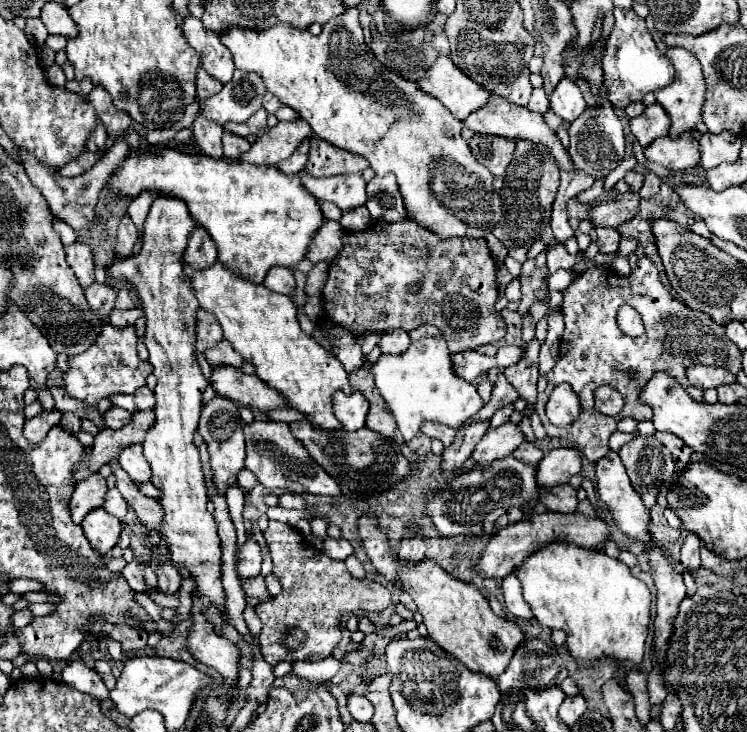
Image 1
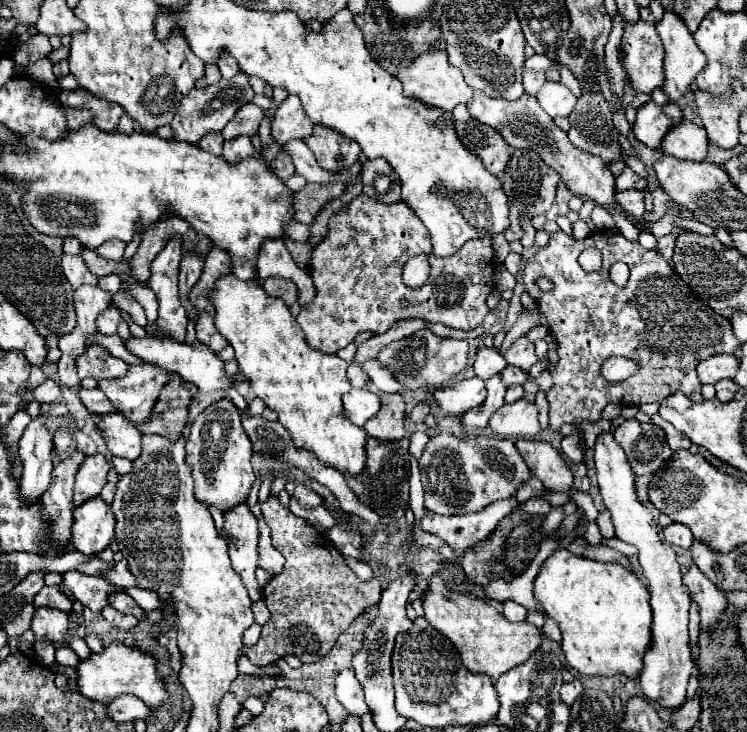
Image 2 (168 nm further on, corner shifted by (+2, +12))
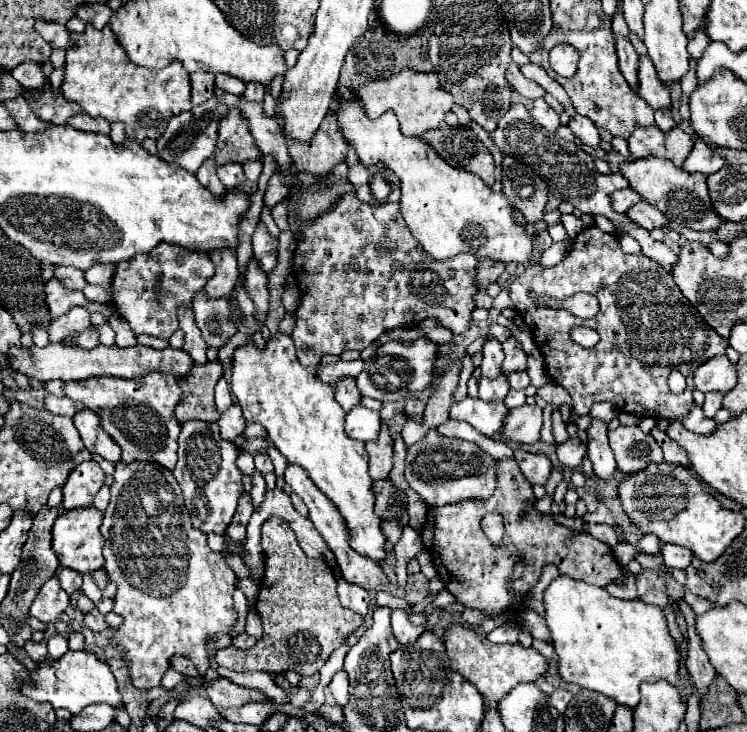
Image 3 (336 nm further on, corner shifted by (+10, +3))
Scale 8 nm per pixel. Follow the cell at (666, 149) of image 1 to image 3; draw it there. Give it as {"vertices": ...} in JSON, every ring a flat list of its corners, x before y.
{"vertices":[[696,139,682,169,686,169,688,173,710,175,710,173,716,173,724,165,726,165,726,161,718,153,714,153,702,139]]}

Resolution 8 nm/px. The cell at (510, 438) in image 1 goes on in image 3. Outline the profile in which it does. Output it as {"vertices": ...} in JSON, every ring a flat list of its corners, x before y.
{"vertices":[[522,405,510,409,502,425,502,435,514,443,536,443,542,427,542,409,538,405]]}

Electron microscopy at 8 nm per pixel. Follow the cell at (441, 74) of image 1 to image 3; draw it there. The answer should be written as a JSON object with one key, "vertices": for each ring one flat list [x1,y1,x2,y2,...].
{"vertices":[[404,69,398,75,382,81,372,81,364,87,356,87,354,93,364,101,366,115,376,119,384,111,392,109,400,121,400,129,406,137,422,137,428,129,438,129,444,125,446,113,452,109,454,101,450,97,450,91,440,87,436,73,418,73,412,69]]}

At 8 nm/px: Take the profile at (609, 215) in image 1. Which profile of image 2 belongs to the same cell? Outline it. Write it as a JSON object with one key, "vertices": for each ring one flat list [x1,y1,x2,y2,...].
{"vertices":[[630,190,630,192,618,192,618,204,626,208,632,216,644,214,644,192]]}

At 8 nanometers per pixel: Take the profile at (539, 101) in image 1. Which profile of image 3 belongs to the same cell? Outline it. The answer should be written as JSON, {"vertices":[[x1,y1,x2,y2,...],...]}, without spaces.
{"vertices":[[510,63,510,67,508,67,508,71,506,71,506,79,508,79,508,83,522,95,522,97,528,97,528,99,538,99,538,97,542,97,546,91,536,83,536,81,530,81,530,79,526,79,522,73,520,73,520,69,518,69,518,65,516,63]]}

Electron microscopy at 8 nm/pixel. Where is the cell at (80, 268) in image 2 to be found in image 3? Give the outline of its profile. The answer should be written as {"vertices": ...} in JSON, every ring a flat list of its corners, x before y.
{"vertices":[[50,279,46,283,46,303,50,309,50,317,56,319,60,315,64,315,70,307,80,305,88,311,102,311,102,305,96,301,88,301,84,297,82,291,74,291,74,289,66,289,58,279]]}

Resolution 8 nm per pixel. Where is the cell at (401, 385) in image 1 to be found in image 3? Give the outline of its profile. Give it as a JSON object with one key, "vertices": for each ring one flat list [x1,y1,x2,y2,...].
{"vertices":[[466,397,464,401,454,403,450,410,450,419,466,421,488,437,502,429,504,415,504,403,486,403,480,397]]}

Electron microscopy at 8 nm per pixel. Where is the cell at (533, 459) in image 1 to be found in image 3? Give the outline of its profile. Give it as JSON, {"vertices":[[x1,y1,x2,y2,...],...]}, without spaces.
{"vertices":[[518,449,514,451,514,459,530,485,546,485,552,471,552,463,546,455,534,455]]}

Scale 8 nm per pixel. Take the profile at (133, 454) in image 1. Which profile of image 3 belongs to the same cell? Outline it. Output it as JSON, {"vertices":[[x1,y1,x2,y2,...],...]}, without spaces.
{"vertices":[[80,411,74,415,74,425,90,453,98,453,110,463,120,461,120,449,116,441,110,441,110,435,102,429,98,415,94,411]]}

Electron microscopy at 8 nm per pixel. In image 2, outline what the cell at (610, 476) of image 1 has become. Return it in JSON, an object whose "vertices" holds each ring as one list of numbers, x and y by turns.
{"vertices":[[604,432,596,440,594,448,596,470,598,470,598,486,604,500,604,506,612,514,616,538,634,544,638,548,638,560,644,570,650,588,650,604,654,612,652,624,652,646,644,656,644,670,640,676,640,686,646,700,662,704,666,710,676,710,686,702,688,678,694,668,694,660,690,656,688,644,688,610,690,610,690,594,682,582,680,566,676,562,676,554,670,544,660,542,658,524,652,518,652,512,646,510,644,504,638,502,634,488,634,472,626,460,624,450,616,444,612,432]]}

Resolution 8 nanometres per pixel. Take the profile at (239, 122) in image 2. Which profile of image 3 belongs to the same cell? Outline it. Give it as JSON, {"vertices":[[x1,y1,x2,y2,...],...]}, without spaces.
{"vertices":[[230,109,218,127,218,145,214,153,216,163,218,165,224,165,228,161,244,163,246,159,258,157,260,149,256,147,256,141,246,125,246,119,240,117,238,109]]}

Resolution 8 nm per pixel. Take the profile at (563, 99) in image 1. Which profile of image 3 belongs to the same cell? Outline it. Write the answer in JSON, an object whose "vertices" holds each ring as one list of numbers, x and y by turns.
{"vertices":[[536,99,536,101,534,101,532,117,534,117,536,123,542,125,546,131,556,131,556,129,560,127,560,117,558,117,558,113,556,113,544,99]]}

